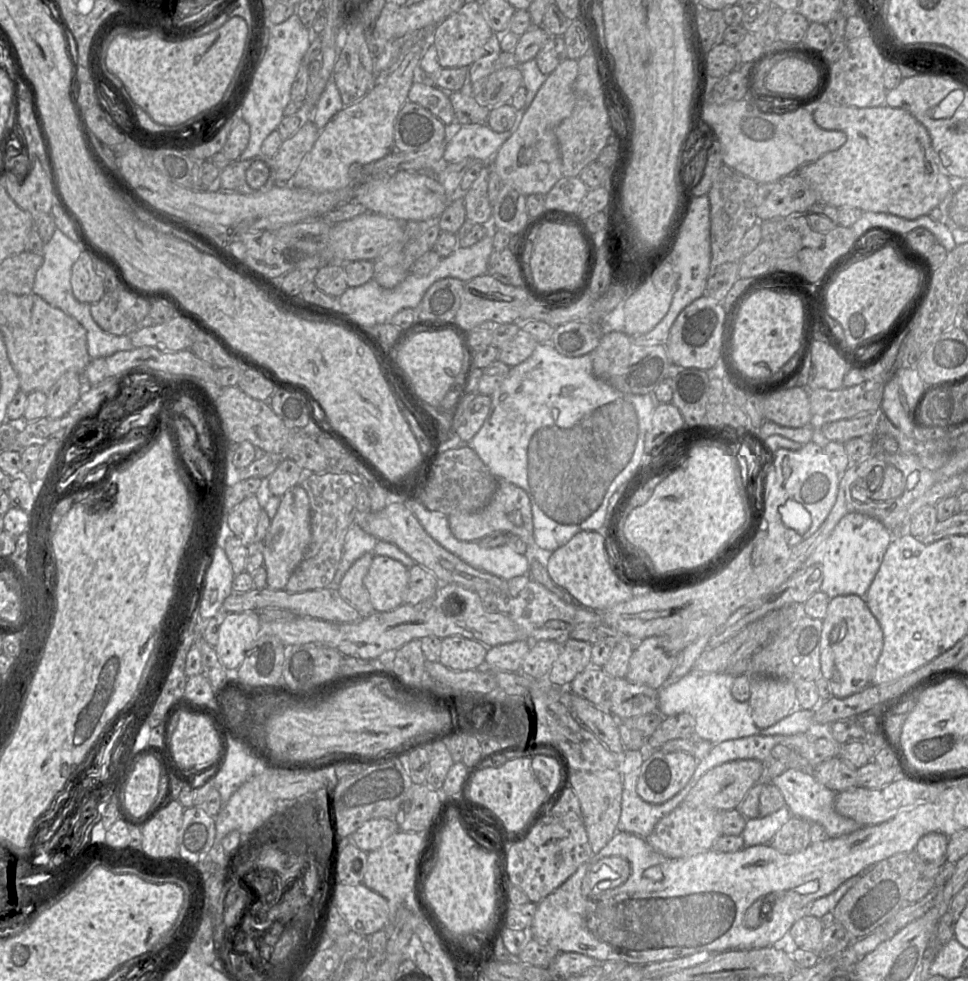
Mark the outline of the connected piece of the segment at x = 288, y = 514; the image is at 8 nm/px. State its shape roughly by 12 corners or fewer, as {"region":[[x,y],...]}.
{"region":[[285,492],[264,539],[267,587],[284,590],[311,541],[307,492]]}

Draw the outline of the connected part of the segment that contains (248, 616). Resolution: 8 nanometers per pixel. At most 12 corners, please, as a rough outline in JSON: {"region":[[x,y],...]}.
{"region":[[257,611],[221,616],[215,651],[236,672],[261,634]]}

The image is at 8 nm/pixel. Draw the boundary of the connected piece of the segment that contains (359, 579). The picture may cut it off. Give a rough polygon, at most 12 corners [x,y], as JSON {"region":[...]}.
{"region":[[366,553],[346,572],[338,588],[362,619],[375,612],[363,581],[373,558]]}

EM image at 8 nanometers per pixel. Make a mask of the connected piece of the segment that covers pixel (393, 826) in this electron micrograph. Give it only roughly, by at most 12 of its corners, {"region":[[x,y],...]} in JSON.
{"region":[[374,818],[352,834],[369,853],[400,829],[394,819]]}

